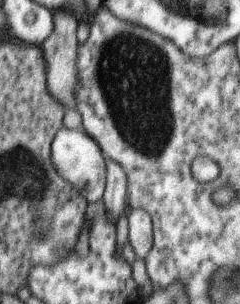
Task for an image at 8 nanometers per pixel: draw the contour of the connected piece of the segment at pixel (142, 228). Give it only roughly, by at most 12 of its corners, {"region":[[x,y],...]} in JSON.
{"region":[[128,210],[128,239],[138,258],[153,248],[152,218]]}

